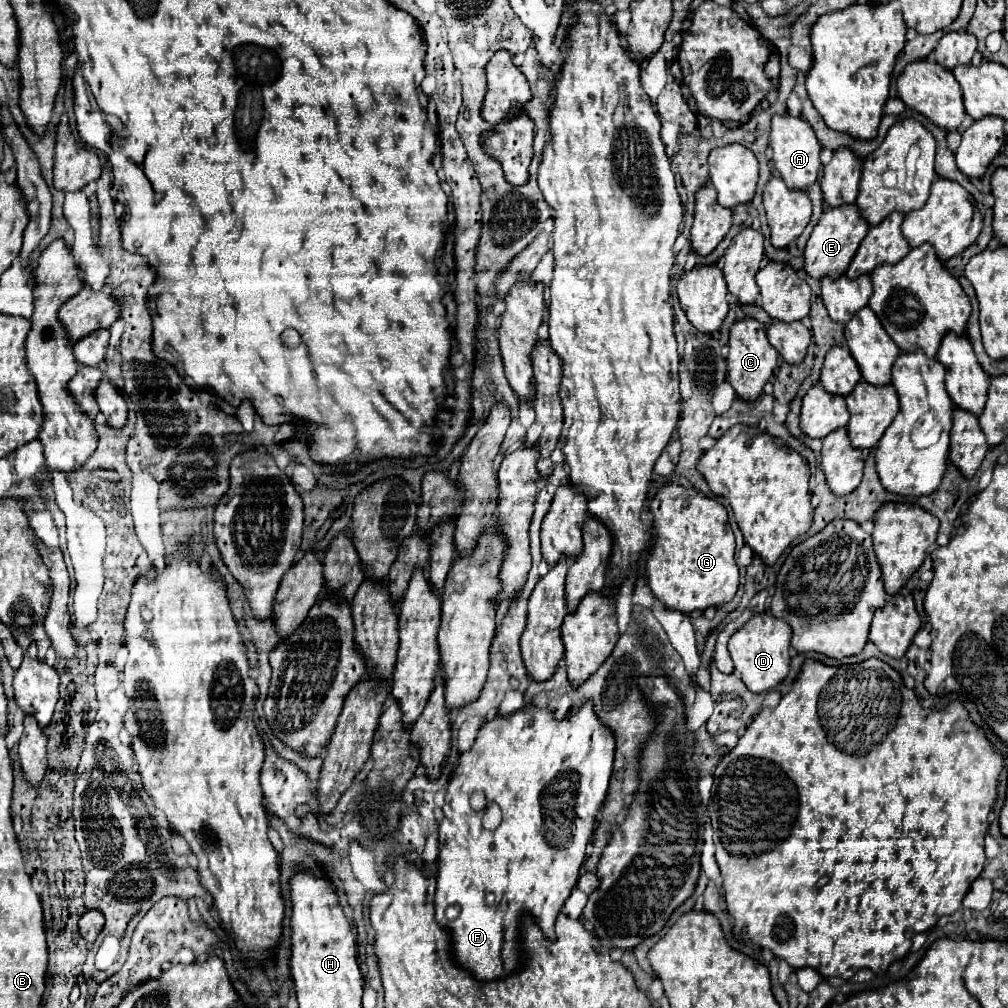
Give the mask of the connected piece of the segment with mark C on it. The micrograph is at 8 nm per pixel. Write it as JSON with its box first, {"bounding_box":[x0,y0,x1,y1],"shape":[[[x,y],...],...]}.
{"bounding_box":[728,319,778,401],"shape":[[[740,319],[730,327],[730,339],[728,339],[728,381],[734,387],[734,391],[746,399],[754,401],[760,393],[764,383],[772,377],[776,365],[778,365],[778,351],[768,343],[764,325],[756,319]]]}

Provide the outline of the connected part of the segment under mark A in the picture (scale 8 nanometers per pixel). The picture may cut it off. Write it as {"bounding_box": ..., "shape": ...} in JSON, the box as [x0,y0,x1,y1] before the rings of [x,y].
{"bounding_box":[770,115,820,189],"shape":[[[774,115],[772,117],[772,131],[770,131],[770,147],[774,151],[774,167],[782,175],[788,187],[792,189],[806,189],[818,179],[820,171],[820,149],[812,127],[804,117],[792,117],[792,115]]]}

